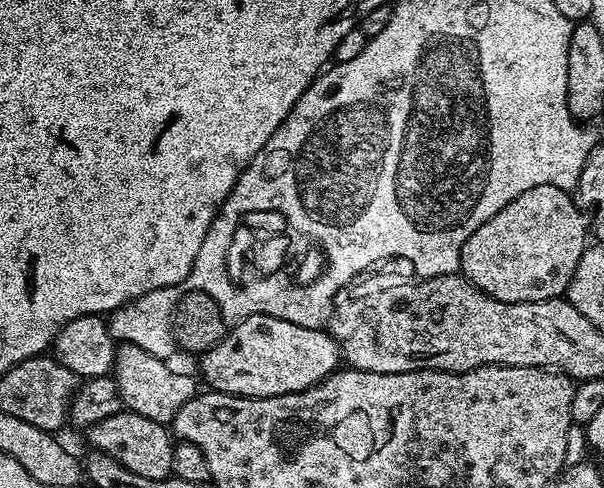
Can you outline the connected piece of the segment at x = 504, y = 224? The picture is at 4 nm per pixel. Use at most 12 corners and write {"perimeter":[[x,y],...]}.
{"perimeter":[[554,185],[463,243],[466,281],[507,303],[562,296],[587,247]]}

